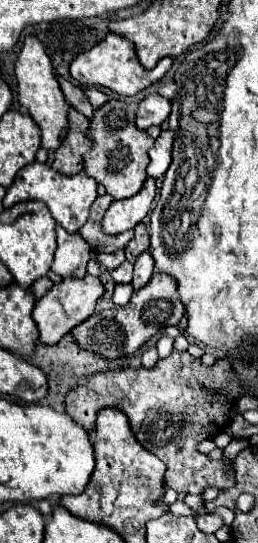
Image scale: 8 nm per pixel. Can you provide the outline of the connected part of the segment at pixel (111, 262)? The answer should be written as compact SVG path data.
M118 250L118 252L114 252L114 254L102 254L102 252L98 252L96 258L98 258L98 262L102 262L108 270L120 266L120 264L126 260L126 258L124 258L124 250Z

